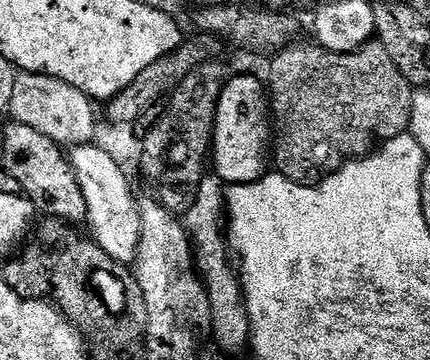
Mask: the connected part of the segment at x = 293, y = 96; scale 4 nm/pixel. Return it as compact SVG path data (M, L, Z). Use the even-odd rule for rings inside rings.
M370 42L359 49L358 52L329 52L326 48L318 46L316 43L301 44L294 43L292 46L284 48L276 53L269 64L269 80L267 79L267 95L271 101L271 128L275 135L271 140L271 156L277 159L276 171L289 180L294 180L296 184L307 184L316 186L328 176L334 176L337 171L350 164L352 160L361 160L364 156L371 156L382 144L391 142L397 136L406 135L410 131L409 124L412 122L412 102L414 86L409 84L403 74L399 74L399 66L391 62L391 54L380 42Z

